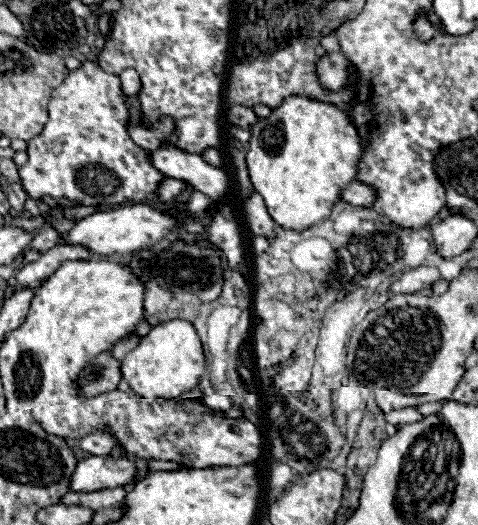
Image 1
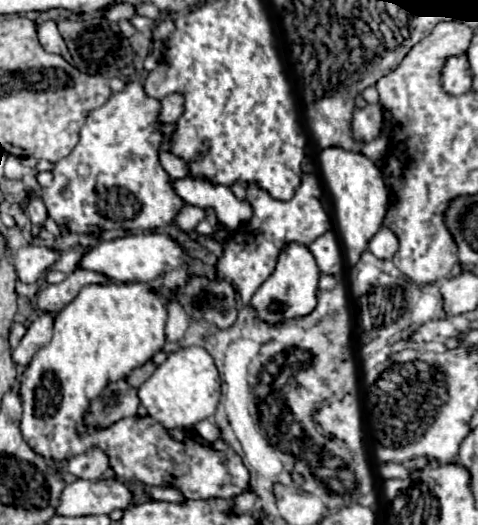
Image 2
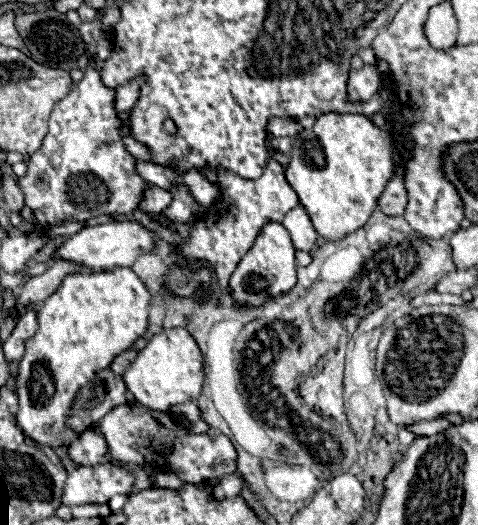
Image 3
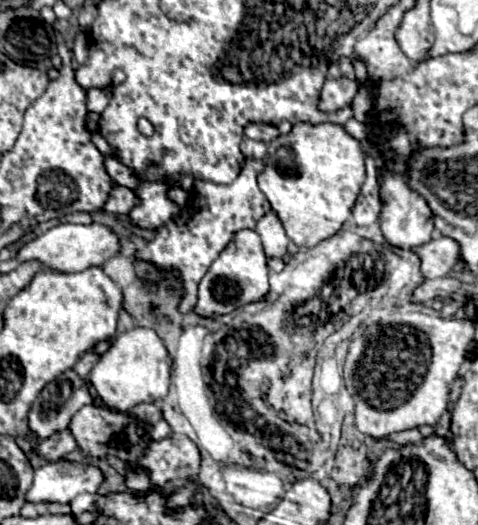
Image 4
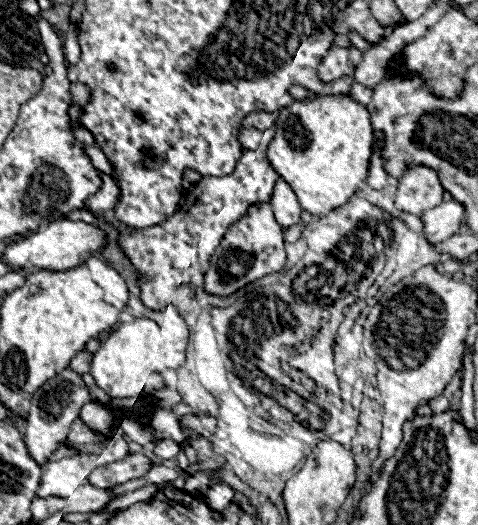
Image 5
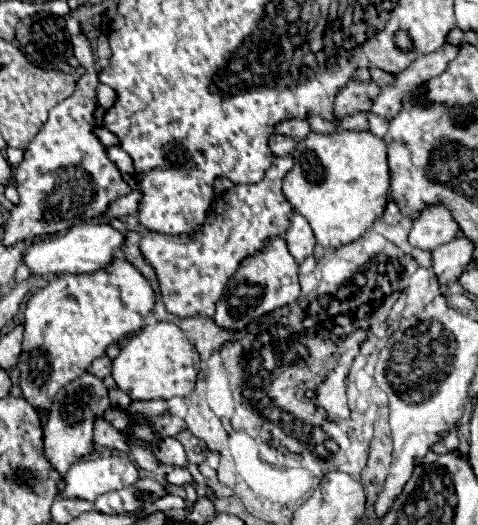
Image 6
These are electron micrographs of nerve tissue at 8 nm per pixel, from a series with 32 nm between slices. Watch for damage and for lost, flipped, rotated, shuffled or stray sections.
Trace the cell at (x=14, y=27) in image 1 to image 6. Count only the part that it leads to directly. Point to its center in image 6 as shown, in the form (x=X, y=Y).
(x=8, y=14)

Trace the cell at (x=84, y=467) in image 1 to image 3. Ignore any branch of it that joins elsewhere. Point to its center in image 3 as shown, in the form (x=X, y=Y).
(x=95, y=484)

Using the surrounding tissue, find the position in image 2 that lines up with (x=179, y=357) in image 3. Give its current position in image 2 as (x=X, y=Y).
(x=195, y=375)

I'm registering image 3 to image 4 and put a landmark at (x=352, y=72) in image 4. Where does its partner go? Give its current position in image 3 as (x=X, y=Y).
(x=376, y=65)

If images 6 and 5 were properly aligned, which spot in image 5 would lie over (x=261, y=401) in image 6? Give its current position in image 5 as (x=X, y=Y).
(x=251, y=372)

